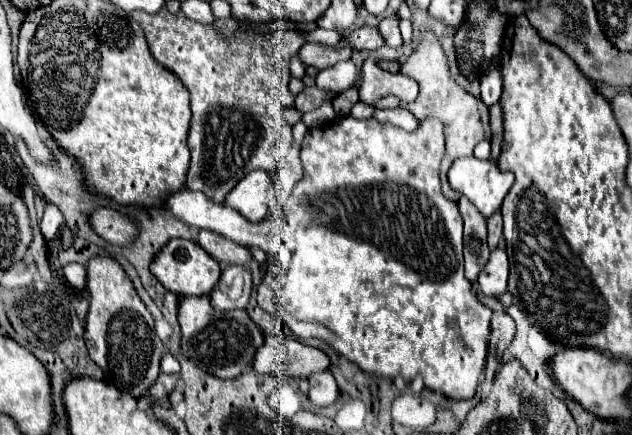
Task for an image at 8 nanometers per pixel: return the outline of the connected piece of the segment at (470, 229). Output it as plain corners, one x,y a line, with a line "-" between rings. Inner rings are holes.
459,200
459,214
465,224
463,244
465,244
465,276
471,284
477,282
479,272
485,268
489,260
489,246
487,246
487,220
479,216
477,208
471,206
469,200

